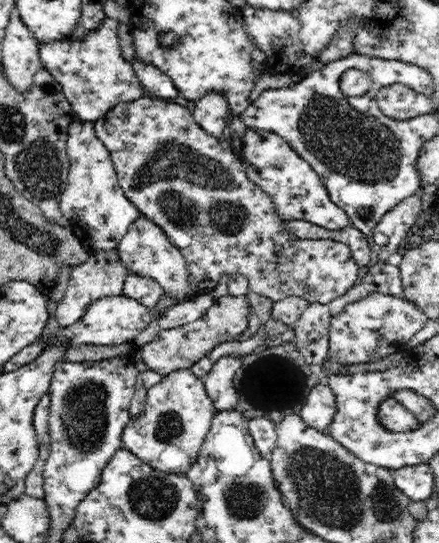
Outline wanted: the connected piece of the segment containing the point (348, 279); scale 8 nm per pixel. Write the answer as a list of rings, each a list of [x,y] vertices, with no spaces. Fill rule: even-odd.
[[[140,97],[132,102],[118,103],[112,110],[109,110],[103,117],[94,121],[94,130],[96,131],[97,138],[108,148],[110,156],[118,177],[118,182],[124,191],[124,194],[128,196],[129,200],[132,200],[134,204],[139,208],[142,215],[147,216],[156,223],[163,231],[165,235],[168,235],[169,241],[175,247],[180,249],[181,255],[184,255],[186,265],[186,285],[187,291],[181,293],[181,295],[161,295],[161,299],[157,301],[157,305],[150,309],[150,317],[152,319],[158,318],[168,307],[175,307],[179,303],[185,303],[195,297],[210,294],[221,281],[223,275],[241,274],[248,279],[248,290],[253,291],[256,296],[263,296],[276,302],[280,299],[287,297],[297,297],[306,299],[311,303],[327,304],[334,299],[344,297],[349,293],[357,279],[359,279],[359,269],[349,246],[345,243],[338,241],[326,240],[326,239],[299,239],[285,230],[285,221],[280,221],[276,215],[274,215],[273,201],[270,201],[270,197],[265,191],[258,189],[257,185],[249,179],[249,176],[245,171],[245,164],[243,164],[241,157],[233,152],[229,136],[226,135],[222,139],[217,139],[210,132],[207,132],[196,122],[193,114],[189,109],[183,105],[175,102],[166,102],[162,99]]]

